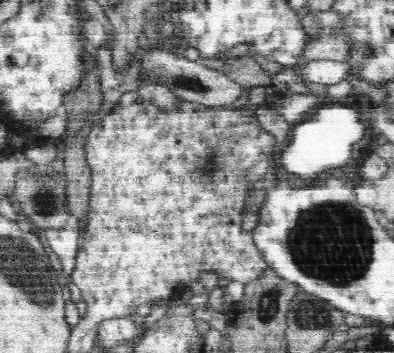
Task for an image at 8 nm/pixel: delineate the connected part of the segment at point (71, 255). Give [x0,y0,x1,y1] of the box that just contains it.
[44,216,81,277]

